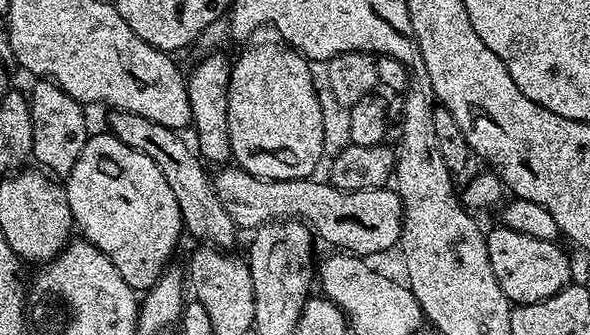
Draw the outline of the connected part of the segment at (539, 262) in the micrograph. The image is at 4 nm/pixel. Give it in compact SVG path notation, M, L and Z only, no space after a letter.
M502 224L496 227L496 230L486 231L489 264L493 264L493 276L497 276L497 284L501 284L501 292L505 292L508 302L532 306L561 292L572 281L571 262L558 241L537 240L521 232L513 232Z

